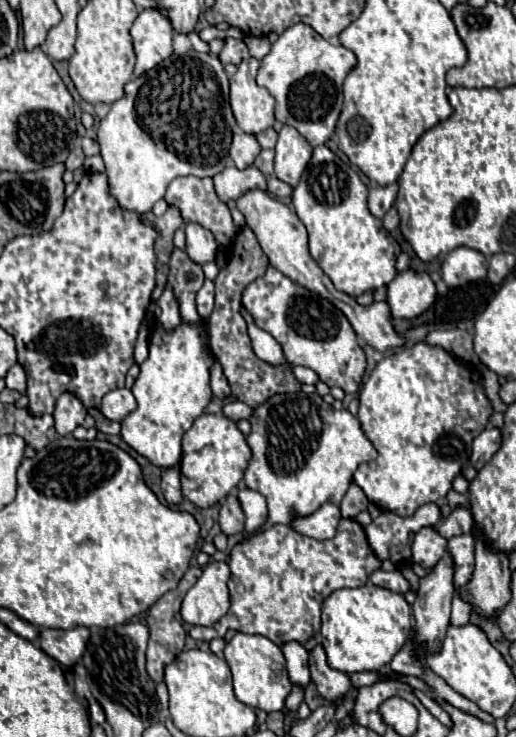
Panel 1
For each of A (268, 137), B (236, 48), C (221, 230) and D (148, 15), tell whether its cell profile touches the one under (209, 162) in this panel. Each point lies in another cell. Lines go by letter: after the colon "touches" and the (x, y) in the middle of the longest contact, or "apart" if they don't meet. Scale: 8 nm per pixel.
A: apart
B: touches (219, 60)
C: touches (185, 175)
D: touches (154, 67)

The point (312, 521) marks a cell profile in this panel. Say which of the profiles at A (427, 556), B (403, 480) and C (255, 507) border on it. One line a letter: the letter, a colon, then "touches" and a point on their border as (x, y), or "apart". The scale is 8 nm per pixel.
A: apart
B: apart
C: apart

